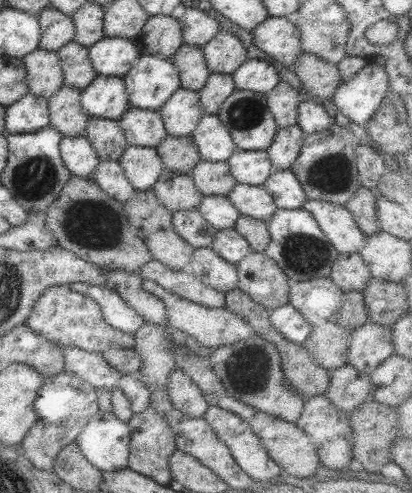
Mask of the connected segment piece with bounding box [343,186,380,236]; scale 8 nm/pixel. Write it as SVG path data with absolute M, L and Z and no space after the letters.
M360 186L352 198L343 204L351 213L357 228L366 236L370 236L380 230L375 201L375 190Z

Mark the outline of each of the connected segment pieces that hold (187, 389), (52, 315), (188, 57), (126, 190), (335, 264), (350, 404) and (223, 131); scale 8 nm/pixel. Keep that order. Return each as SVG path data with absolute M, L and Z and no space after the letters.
M179 368L167 376L165 384L169 401L175 410L183 412L189 418L199 418L207 410L208 404L199 387Z
M67 285L47 288L33 304L25 324L33 333L55 343L61 350L65 347L80 347L81 350L100 354L109 347L135 347L135 338L131 334L109 326L102 318L101 307L85 295L71 292Z
M182 44L169 61L177 68L181 88L198 91L205 84L210 70L200 47Z
M100 161L95 167L91 179L105 194L122 204L136 193L136 190L125 178L118 161Z
M358 252L338 253L337 258L331 263L327 278L333 281L342 293L361 292L370 278L370 272Z
M351 365L329 370L329 387L323 394L326 399L349 414L363 401L369 399L369 375Z
M203 115L191 137L203 161L223 162L237 150L228 130L216 115Z

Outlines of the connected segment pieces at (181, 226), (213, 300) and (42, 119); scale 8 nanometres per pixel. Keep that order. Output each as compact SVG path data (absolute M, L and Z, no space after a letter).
M195 209L174 211L171 224L173 230L194 249L211 248L215 229Z
M155 259L143 264L139 275L163 287L165 291L207 308L225 308L226 295L197 280L187 269L174 271Z
M27 94L5 107L2 134L29 134L48 124L48 100Z

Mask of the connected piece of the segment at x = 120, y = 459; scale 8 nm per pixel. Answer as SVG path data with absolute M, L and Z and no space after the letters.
M95 411L75 437L81 454L99 471L127 467L130 432L128 423L111 412Z

